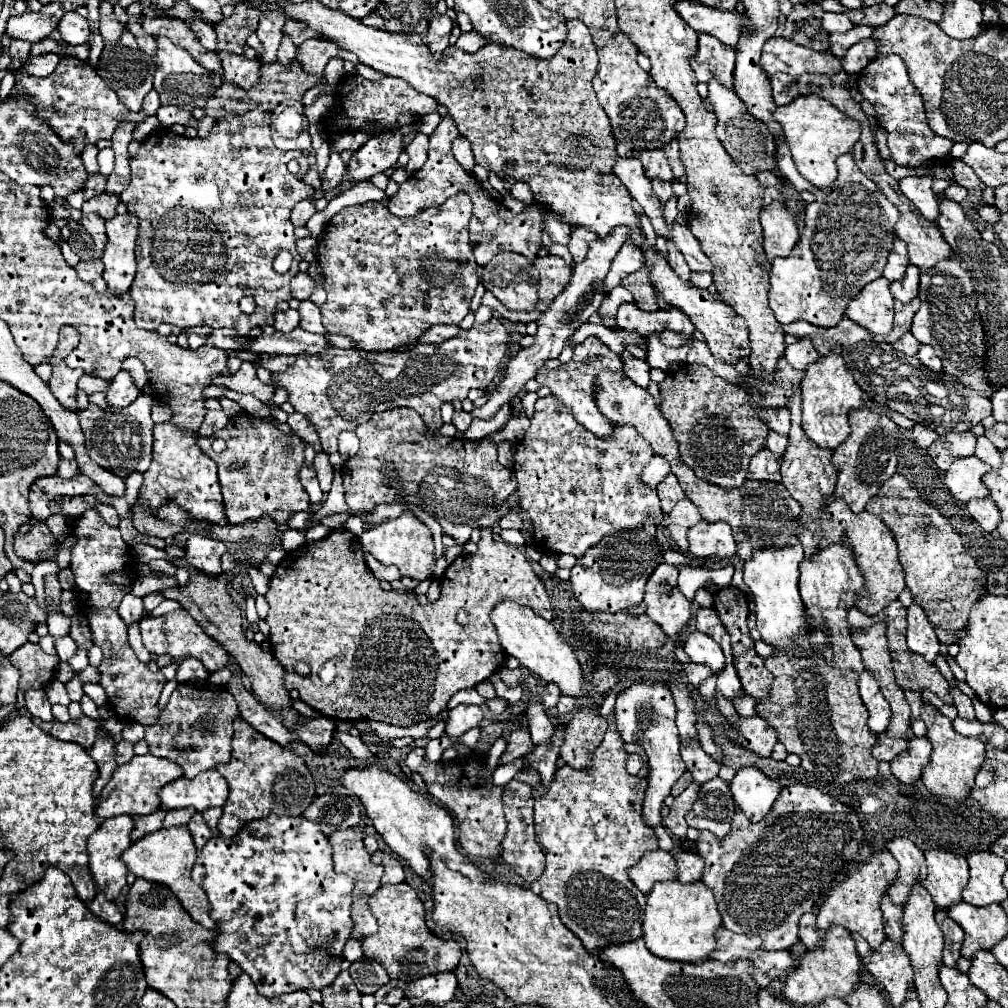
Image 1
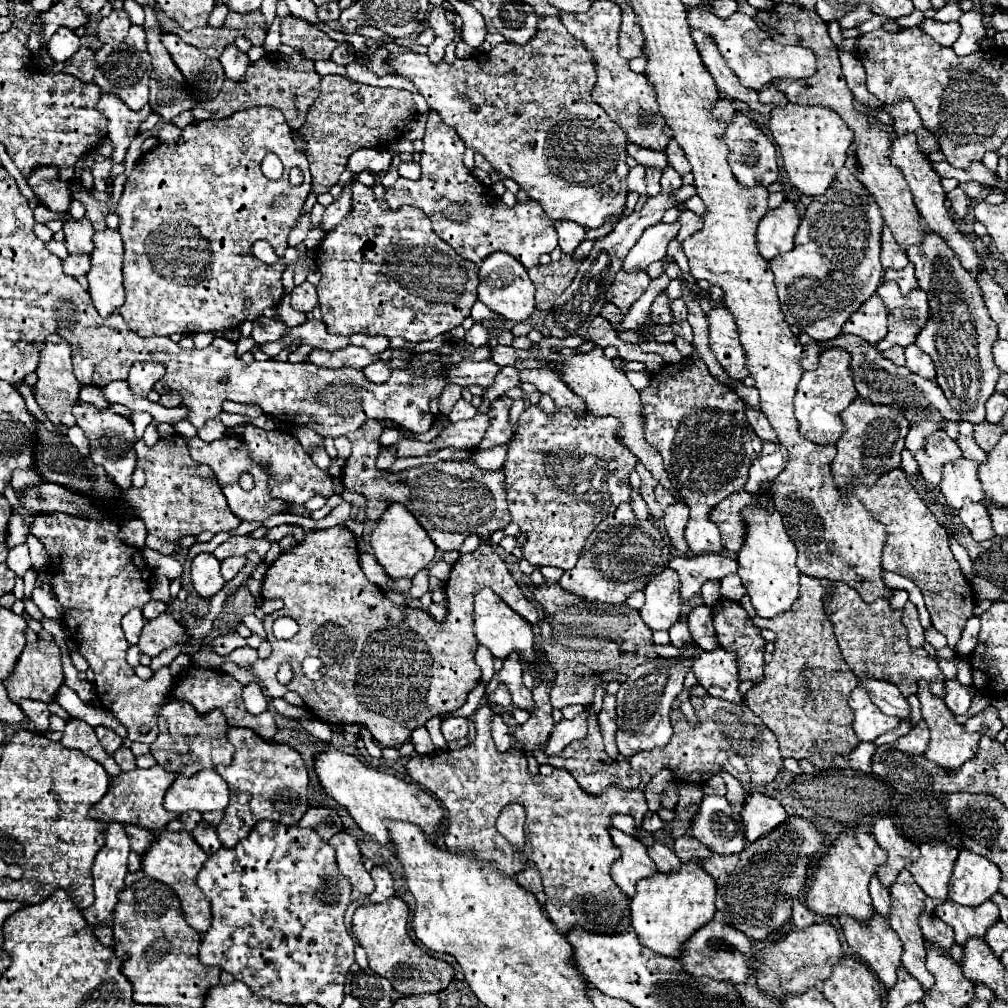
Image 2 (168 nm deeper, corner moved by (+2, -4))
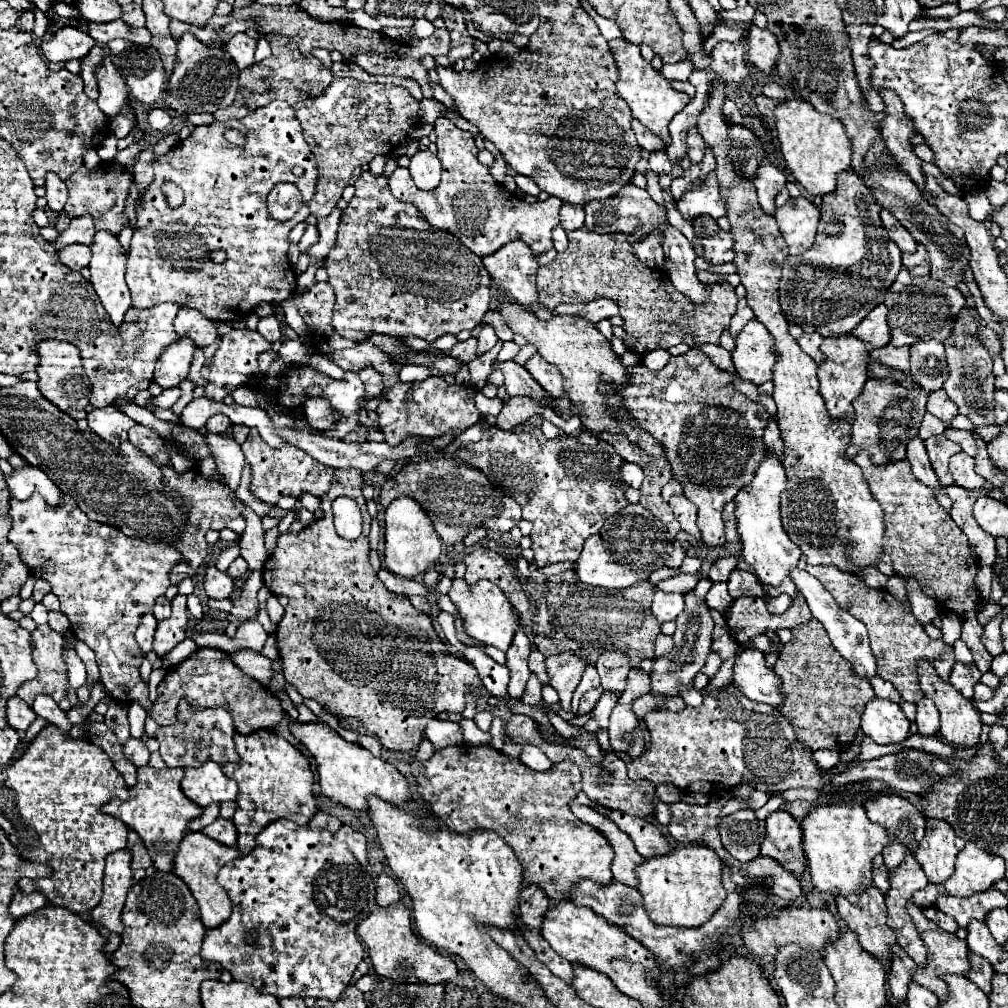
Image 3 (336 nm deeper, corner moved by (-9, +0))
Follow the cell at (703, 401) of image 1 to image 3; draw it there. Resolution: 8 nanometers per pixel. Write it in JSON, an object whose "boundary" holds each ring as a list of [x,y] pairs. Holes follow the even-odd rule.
{"boundary":[[[690,348],[686,354],[670,358],[662,370],[648,370],[644,364],[628,366],[628,384],[620,386],[618,392],[610,382],[600,380],[600,394],[608,396],[604,400],[606,406],[612,410],[612,416],[618,418],[618,408],[624,408],[636,426],[644,432],[652,434],[658,444],[664,448],[668,462],[672,464],[674,478],[680,480],[684,488],[684,496],[690,498],[698,508],[698,528],[702,532],[702,540],[710,546],[722,546],[724,538],[724,524],[722,524],[722,510],[724,506],[736,496],[740,486],[752,480],[760,460],[764,458],[766,446],[762,442],[762,432],[770,418],[768,410],[744,394],[740,394],[734,384],[732,376],[712,364],[712,360],[698,348]]]}

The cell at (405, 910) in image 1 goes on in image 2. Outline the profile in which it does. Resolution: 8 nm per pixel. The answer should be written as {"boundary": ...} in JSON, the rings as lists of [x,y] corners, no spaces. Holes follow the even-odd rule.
{"boundary":[[[391,896],[385,902],[373,904],[367,902],[359,906],[353,914],[353,932],[357,942],[365,948],[369,958],[369,968],[381,976],[385,976],[393,988],[405,996],[409,994],[425,994],[425,992],[441,992],[453,980],[453,966],[441,958],[431,956],[419,944],[415,944],[409,936],[409,906]]]}

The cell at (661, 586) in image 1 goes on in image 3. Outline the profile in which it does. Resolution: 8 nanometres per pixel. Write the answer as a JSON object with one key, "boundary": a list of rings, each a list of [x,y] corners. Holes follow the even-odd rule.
{"boundary":[[[656,590],[654,592],[654,602],[652,602],[652,612],[660,622],[676,620],[676,616],[684,610],[684,598],[682,594],[666,594]]]}

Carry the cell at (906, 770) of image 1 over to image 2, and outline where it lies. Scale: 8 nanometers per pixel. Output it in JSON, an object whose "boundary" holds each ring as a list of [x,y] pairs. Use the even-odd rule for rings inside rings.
{"boundary":[[[919,720],[913,730],[895,742],[895,748],[907,756],[923,756],[929,746],[929,728],[925,720]]]}

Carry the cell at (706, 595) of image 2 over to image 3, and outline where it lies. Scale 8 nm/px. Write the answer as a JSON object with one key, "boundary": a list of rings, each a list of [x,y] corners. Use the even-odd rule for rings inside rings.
{"boundary":[[[736,556],[716,560],[716,562],[712,564],[712,568],[710,568],[710,574],[708,574],[710,580],[712,580],[712,582],[726,582],[728,576],[730,576],[730,572],[736,568],[736,562],[738,562]]]}

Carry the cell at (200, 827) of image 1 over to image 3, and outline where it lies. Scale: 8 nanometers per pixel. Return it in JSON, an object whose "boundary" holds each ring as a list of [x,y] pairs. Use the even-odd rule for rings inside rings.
{"boundary":[[[216,818],[216,822],[212,822],[208,828],[204,828],[204,834],[226,846],[234,846],[236,838],[238,838],[234,822],[226,820],[226,818]]]}

